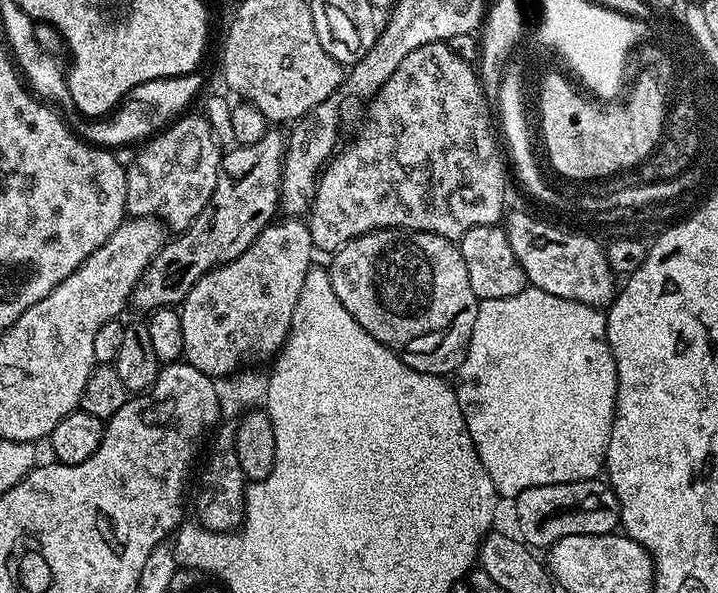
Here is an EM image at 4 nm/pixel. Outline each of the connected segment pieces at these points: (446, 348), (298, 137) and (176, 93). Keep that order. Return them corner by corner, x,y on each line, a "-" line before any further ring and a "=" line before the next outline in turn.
377,228
374,232
367,232
346,242
346,246
338,249
331,260
332,264
327,265
330,286
334,286
334,294
338,294
338,302
342,302
342,306
346,306
346,310
350,310
354,322
358,322
358,326
362,326
362,330
366,330
366,334
370,334
375,340
382,342
382,346
386,346
397,358
406,362
406,366
410,366
422,374
447,377
448,372
455,373
459,369
460,363
466,358
470,334
474,330
474,318
478,318
480,301
477,300
474,290
470,290
470,277
466,275
466,262
462,262
462,254
453,241
429,232
410,232
403,228
=
332,96
295,125
286,140
284,169
280,179
279,211
288,218
300,218
311,209
316,193
316,182
322,169
332,160
336,146
336,135
340,132
340,99
=
195,71
188,72
184,76
167,76
142,82
131,88
111,114
103,118
85,119
84,125
78,128
79,135
88,143
95,144
97,148
117,150
116,148
124,148
127,144
139,145
155,136
187,109
184,107
199,94
200,87
204,84
200,75
199,71

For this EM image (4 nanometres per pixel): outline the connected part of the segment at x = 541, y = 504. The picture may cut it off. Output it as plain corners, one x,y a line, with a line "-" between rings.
603,479
534,486
514,497
519,539
533,550
547,550
554,542
574,534
601,536
620,528
620,503
611,484

